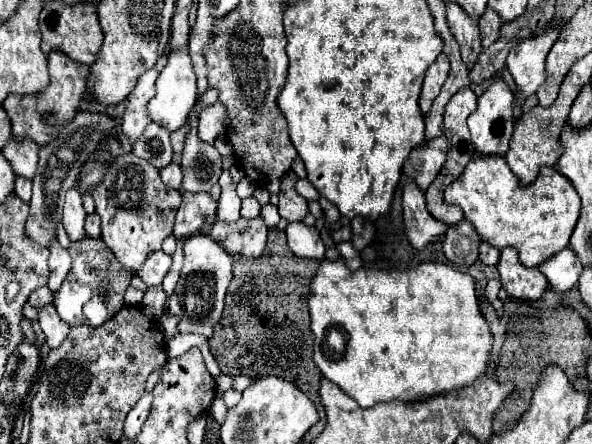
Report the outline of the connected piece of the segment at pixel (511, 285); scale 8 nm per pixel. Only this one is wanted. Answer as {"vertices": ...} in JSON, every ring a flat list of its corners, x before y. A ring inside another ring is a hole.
{"vertices":[[506,247,500,251,498,261,502,289,506,289,510,299,518,301,538,301,548,289,546,277,538,267,524,267,518,259,516,249]]}

